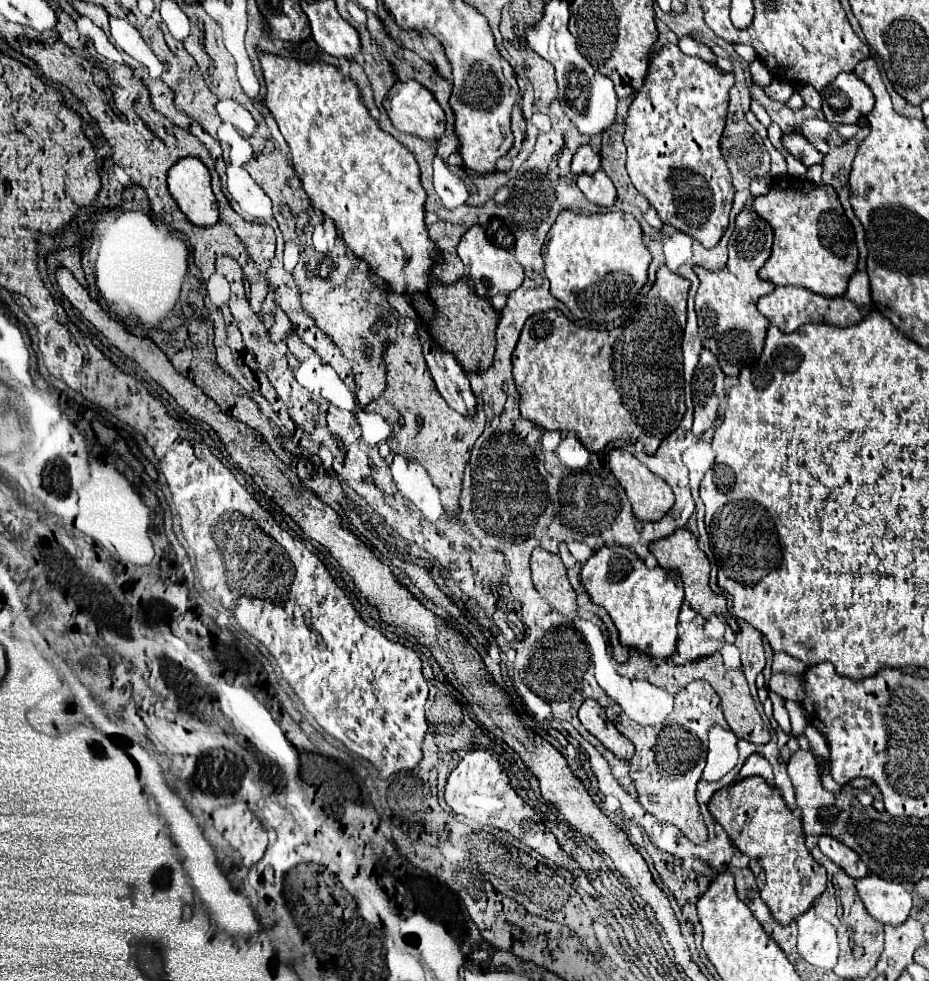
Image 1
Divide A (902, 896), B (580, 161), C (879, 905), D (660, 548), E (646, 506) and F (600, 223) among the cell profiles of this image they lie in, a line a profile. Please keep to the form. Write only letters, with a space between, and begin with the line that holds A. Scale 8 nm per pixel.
A C
B
D
E
F

